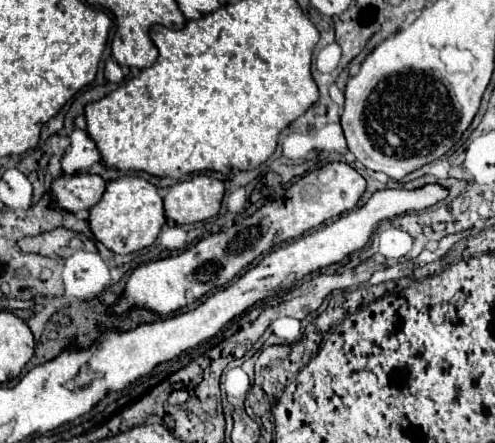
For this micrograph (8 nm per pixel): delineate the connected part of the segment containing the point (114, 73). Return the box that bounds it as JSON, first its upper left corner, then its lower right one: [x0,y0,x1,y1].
[104,57,122,83]

